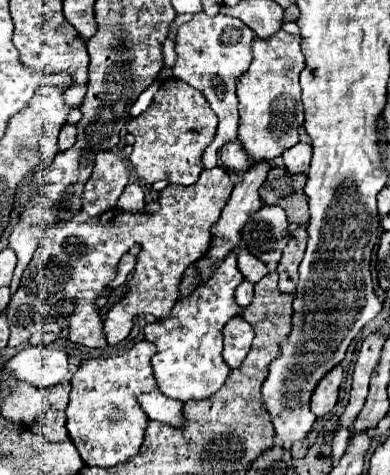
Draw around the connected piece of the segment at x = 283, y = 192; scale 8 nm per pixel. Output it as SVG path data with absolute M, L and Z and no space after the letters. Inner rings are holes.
M272 167L264 185L260 187L260 199L266 205L278 205L286 211L292 225L308 225L308 197L304 195L304 185L308 177L304 173L292 175L284 167Z

